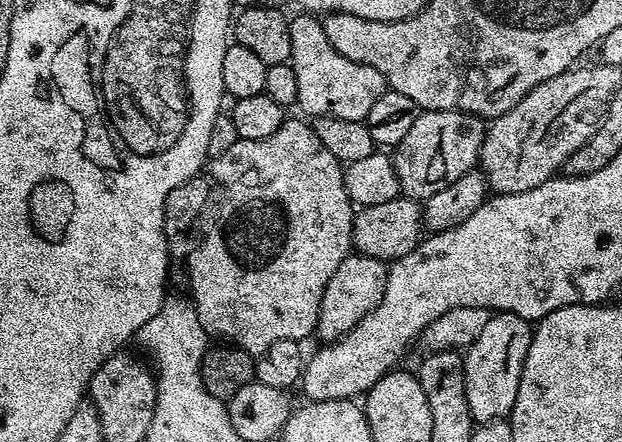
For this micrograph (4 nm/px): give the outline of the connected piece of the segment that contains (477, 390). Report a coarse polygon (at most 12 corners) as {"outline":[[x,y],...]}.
{"outline":[[496,312],[463,357],[475,423],[510,418],[532,322]]}

